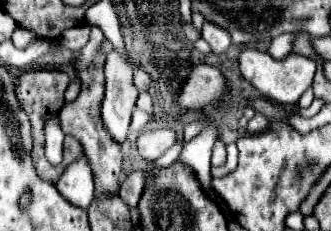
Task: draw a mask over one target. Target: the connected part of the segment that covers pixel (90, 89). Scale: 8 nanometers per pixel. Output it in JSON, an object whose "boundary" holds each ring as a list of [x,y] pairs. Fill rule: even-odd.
{"boundary":[[[91,25],[89,43],[79,51],[79,63],[77,63],[77,75],[81,77],[81,93],[73,103],[63,105],[63,109],[59,111],[59,121],[61,121],[63,133],[73,135],[85,147],[89,165],[95,175],[94,186],[97,187],[97,193],[107,193],[107,191],[117,193],[119,189],[117,179],[121,173],[121,147],[111,139],[111,135],[107,135],[107,129],[99,119],[99,107],[103,103],[103,63],[105,63],[105,53],[101,49],[103,41],[105,41],[103,31]]]}

